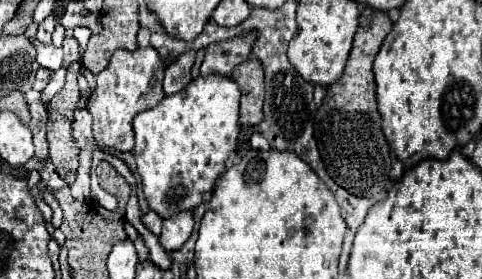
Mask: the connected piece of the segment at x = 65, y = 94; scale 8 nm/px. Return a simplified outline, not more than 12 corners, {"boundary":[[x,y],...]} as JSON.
{"boundary":[[79,62],[67,68],[67,82],[49,102],[49,160],[71,184],[79,150],[71,136],[81,98]]}

